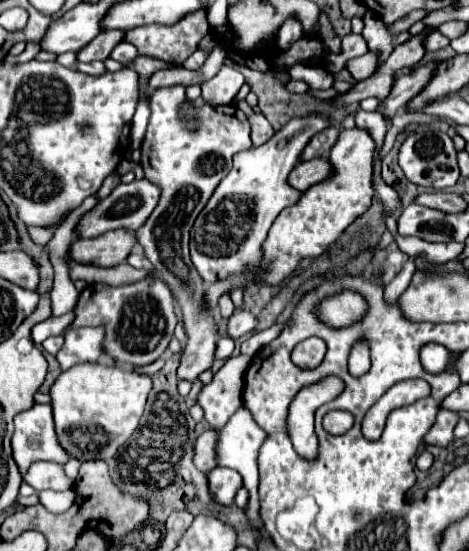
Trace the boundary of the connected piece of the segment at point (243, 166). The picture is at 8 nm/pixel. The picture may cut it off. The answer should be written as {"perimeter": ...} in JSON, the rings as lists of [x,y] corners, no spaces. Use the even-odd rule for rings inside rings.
{"perimeter":[[[312,114],[312,116],[306,116],[306,118],[294,118],[282,130],[278,130],[266,144],[262,144],[258,148],[244,150],[244,152],[234,156],[234,166],[232,166],[230,174],[218,184],[218,188],[214,190],[212,198],[208,200],[208,204],[204,206],[200,216],[196,218],[196,222],[192,226],[192,232],[190,232],[190,256],[192,256],[192,262],[194,262],[196,270],[204,278],[204,282],[212,284],[212,282],[224,280],[230,274],[242,272],[246,264],[254,266],[254,264],[260,262],[260,258],[262,258],[262,242],[268,236],[268,230],[270,230],[272,222],[276,220],[276,216],[286,206],[296,204],[298,198],[302,196],[302,192],[294,190],[288,184],[286,178],[292,172],[292,168],[300,162],[302,148],[310,142],[310,138],[314,134],[318,134],[326,126],[330,126],[330,120],[322,118],[320,114]]]}

